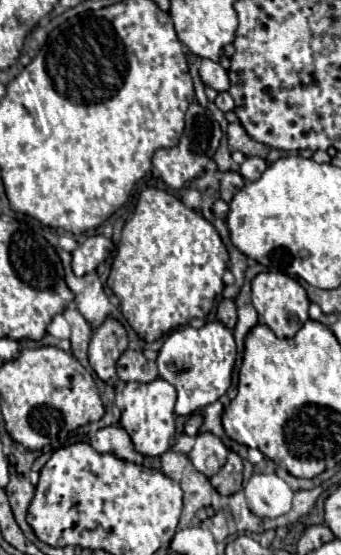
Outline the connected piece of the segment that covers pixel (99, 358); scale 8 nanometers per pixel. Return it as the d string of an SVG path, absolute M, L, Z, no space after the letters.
M107 318L105 324L93 330L93 338L89 344L89 364L103 382L109 382L111 386L119 384L115 364L127 350L127 346L129 340L125 328L113 318Z

